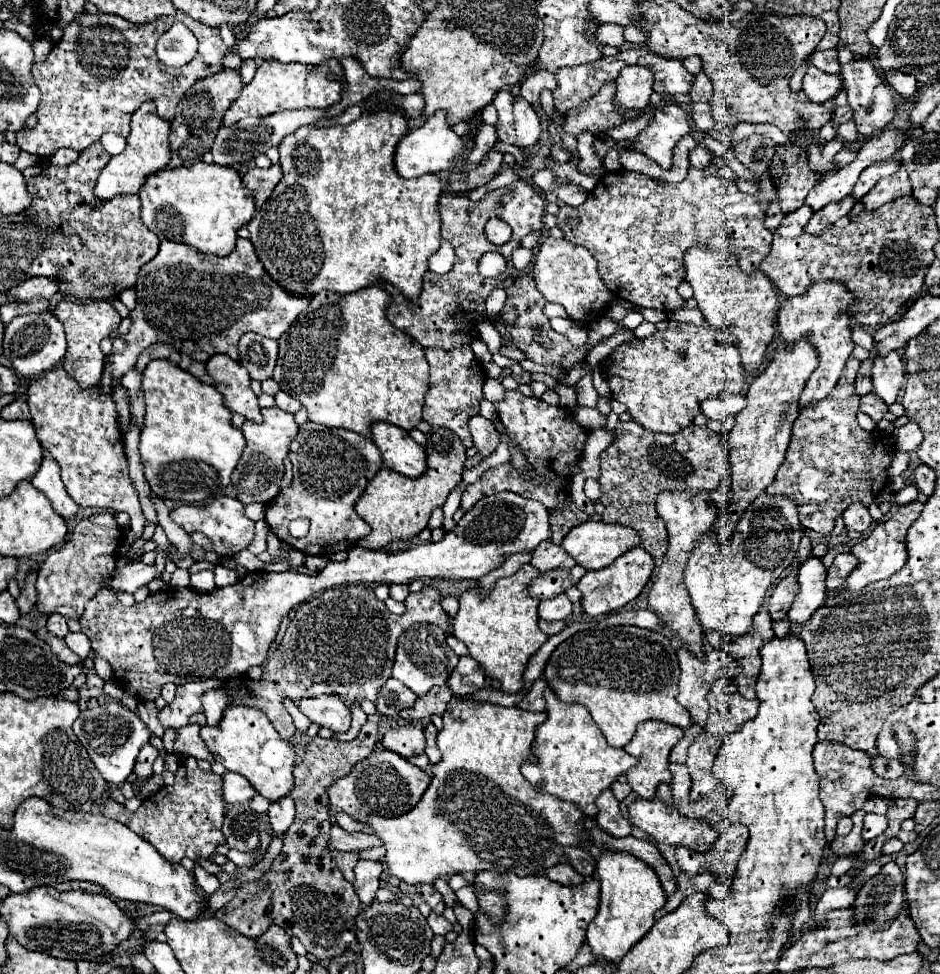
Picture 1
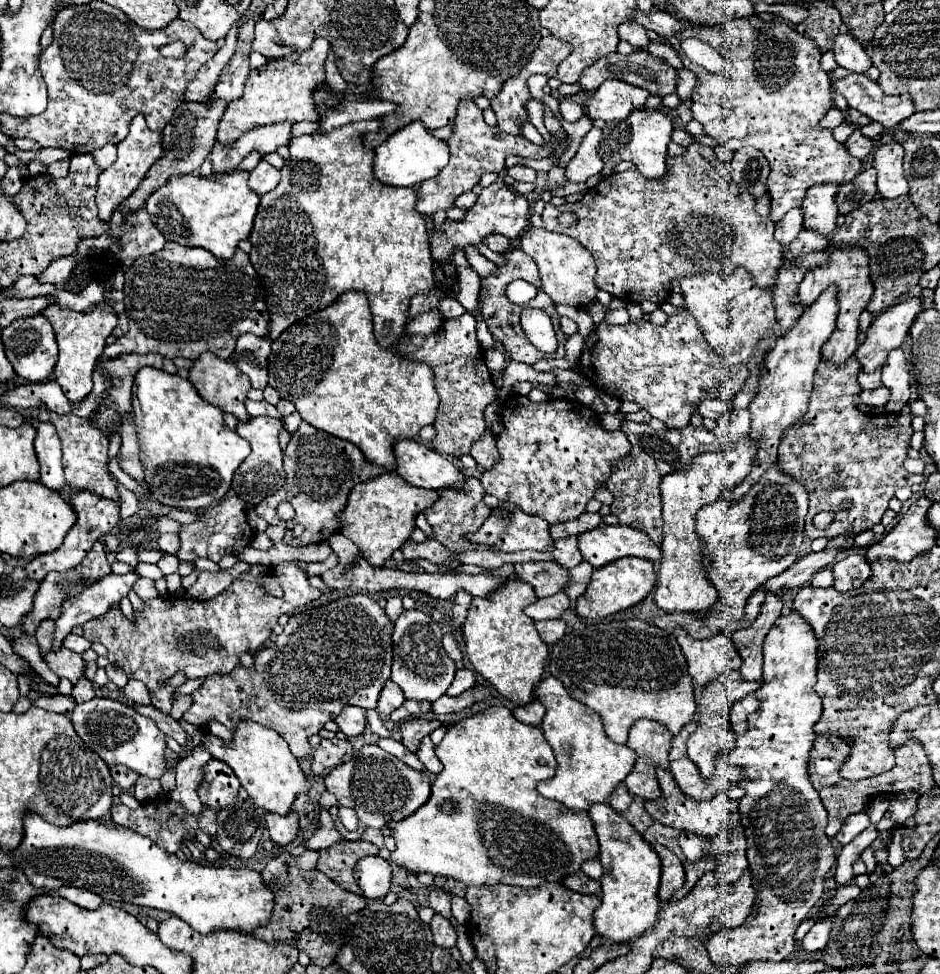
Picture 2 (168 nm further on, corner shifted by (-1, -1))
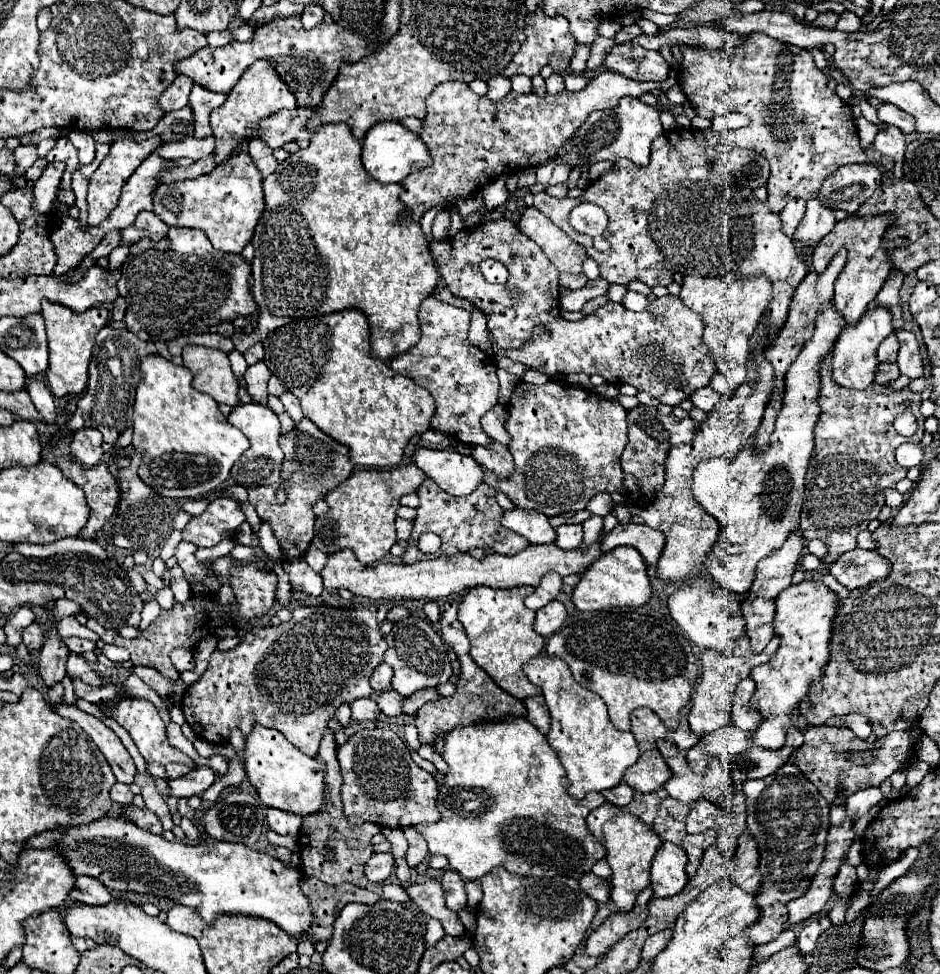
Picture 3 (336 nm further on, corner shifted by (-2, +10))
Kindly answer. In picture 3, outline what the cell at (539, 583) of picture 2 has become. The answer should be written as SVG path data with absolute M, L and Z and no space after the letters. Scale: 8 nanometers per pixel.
M426 478L422 482L422 486L418 488L418 496L420 496L420 506L418 506L418 516L414 520L414 528L408 540L408 548L406 554L402 556L402 560L408 564L418 562L418 560L430 560L430 554L420 552L418 548L418 538L424 532L434 532L442 538L442 546L434 556L454 556L454 554L464 554L470 552L472 548L482 548L488 550L492 548L498 554L518 554L522 548L528 548L530 542L522 536L518 536L516 532L506 530L498 516L502 514L502 508L496 502L496 490L492 486L488 486L486 482L482 482L472 494L468 496L450 496L446 492L442 492L442 488L438 488L438 484L434 484L434 480Z

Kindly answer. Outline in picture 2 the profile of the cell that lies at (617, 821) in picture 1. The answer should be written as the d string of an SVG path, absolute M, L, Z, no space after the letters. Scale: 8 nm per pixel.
M597 803L589 809L595 825L595 833L601 845L599 861L603 865L601 877L601 905L595 911L593 927L597 935L613 943L635 941L643 931L657 923L657 913L661 909L657 899L659 889L659 857L651 845L635 831L635 827L607 803Z

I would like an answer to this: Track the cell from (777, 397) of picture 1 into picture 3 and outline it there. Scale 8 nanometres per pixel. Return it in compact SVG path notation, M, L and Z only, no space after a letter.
M846 250L838 252L838 254L830 260L830 264L828 264L828 268L824 270L824 274L810 272L810 274L800 282L800 286L796 288L794 298L792 298L792 302L790 302L790 310L788 310L788 318L786 318L784 326L778 330L778 334L774 336L774 340L772 340L772 342L768 344L768 348L764 350L764 358L774 366L776 392L778 392L780 398L784 398L784 378L786 378L786 372L788 372L788 368L792 366L792 362L798 358L798 354L802 352L804 344L812 338L812 334L814 334L814 322L816 322L816 316L820 314L822 306L834 298L834 282L836 282L838 276L842 274L844 264L846 264Z

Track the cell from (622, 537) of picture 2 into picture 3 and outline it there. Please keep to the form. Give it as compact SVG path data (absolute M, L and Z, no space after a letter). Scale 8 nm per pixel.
M618 524L610 532L602 532L600 550L612 550L616 546L634 546L646 560L648 566L654 566L662 554L664 536L658 530L652 530L646 524Z

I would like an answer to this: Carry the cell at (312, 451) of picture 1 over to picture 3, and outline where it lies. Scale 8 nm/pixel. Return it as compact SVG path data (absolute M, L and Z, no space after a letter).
M302 418L292 432L280 436L280 448L284 452L282 482L286 482L288 486L288 502L286 504L276 502L274 484L248 490L248 498L250 498L250 504L256 508L258 516L270 522L280 542L280 548L284 550L284 556L292 560L292 558L304 556L314 536L314 522L316 522L316 518L312 516L314 502L322 500L328 492L338 488L354 472L354 464L350 460L350 448L332 440L312 420L306 420L306 418Z

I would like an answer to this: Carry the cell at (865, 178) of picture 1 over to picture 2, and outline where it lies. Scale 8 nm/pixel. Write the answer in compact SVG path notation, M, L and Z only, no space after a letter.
M869 167L865 171L861 171L853 181L843 183L839 187L837 193L837 209L839 215L847 215L851 211L857 209L857 205L863 205L867 201L871 201L877 193L877 185L875 185L875 169Z

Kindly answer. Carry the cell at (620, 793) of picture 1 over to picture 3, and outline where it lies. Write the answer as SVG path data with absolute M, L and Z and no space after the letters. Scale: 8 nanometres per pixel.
M620 782L616 788L610 788L610 790L602 792L602 796L604 796L610 804L620 806L620 808L624 808L624 806L628 806L628 804L630 804L632 794L634 794L634 790L632 790L626 782Z

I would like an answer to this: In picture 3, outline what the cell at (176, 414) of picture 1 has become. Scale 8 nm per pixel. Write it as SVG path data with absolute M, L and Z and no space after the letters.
M162 356L142 360L142 380L134 400L132 446L142 454L138 476L160 496L196 500L218 490L230 476L234 462L248 450L248 438L230 426L212 396L192 388L192 374Z

